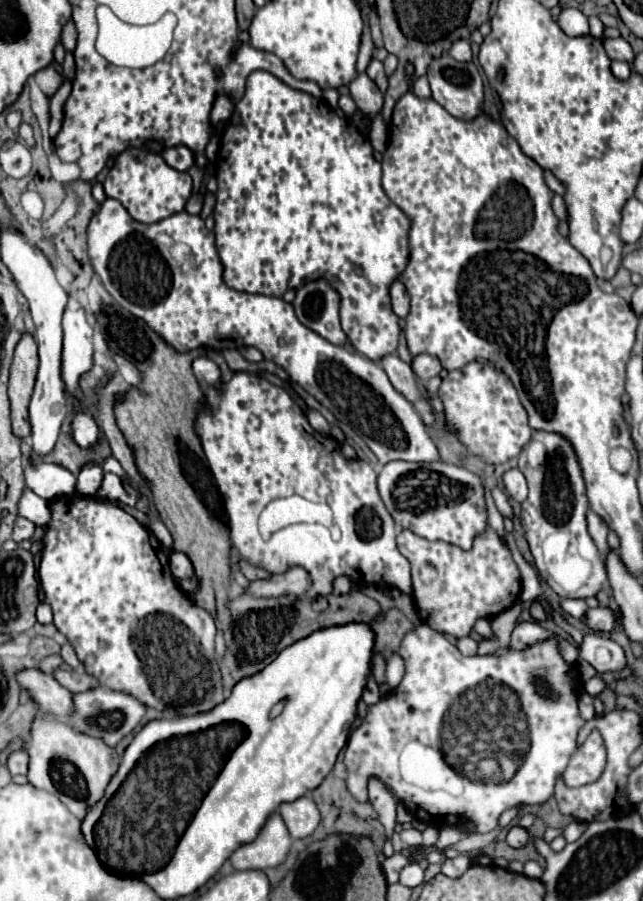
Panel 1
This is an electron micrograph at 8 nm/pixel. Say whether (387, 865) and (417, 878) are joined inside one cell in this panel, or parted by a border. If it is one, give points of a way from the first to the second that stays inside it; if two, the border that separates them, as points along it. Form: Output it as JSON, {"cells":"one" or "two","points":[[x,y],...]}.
{"cells":"two","points":[[399,882],[399,871],[401,871],[401,869],[403,869],[403,867],[405,867],[405,865],[408,865],[409,863]]}

